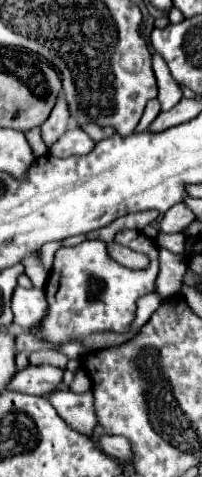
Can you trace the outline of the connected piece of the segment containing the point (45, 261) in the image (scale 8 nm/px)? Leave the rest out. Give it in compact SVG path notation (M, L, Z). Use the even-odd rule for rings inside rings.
M46 243L42 249L40 249L40 261L44 265L44 269L52 269L52 261L54 261L54 253L60 249L60 243Z

